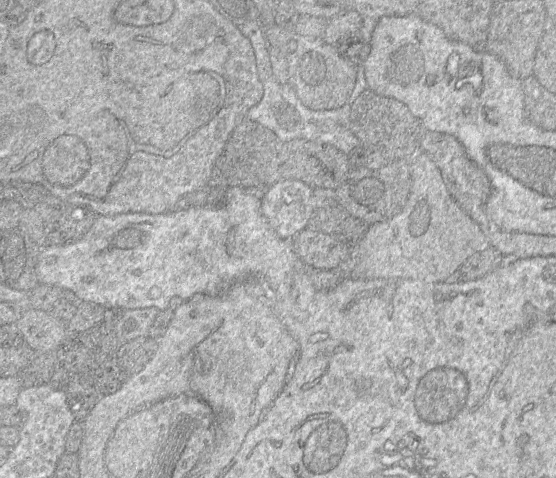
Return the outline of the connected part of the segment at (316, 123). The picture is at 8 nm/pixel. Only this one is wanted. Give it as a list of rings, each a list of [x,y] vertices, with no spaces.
[[[250,20],[239,26],[255,51],[259,77],[264,85],[262,99],[247,113],[247,120],[259,123],[273,131],[279,140],[288,142],[293,139],[305,139],[332,145],[349,154],[352,149],[361,145],[360,140],[350,128],[351,102],[331,110],[313,110],[306,107],[298,98],[294,88],[288,83],[281,83],[274,75],[270,47],[266,40],[263,25],[259,20]]]

